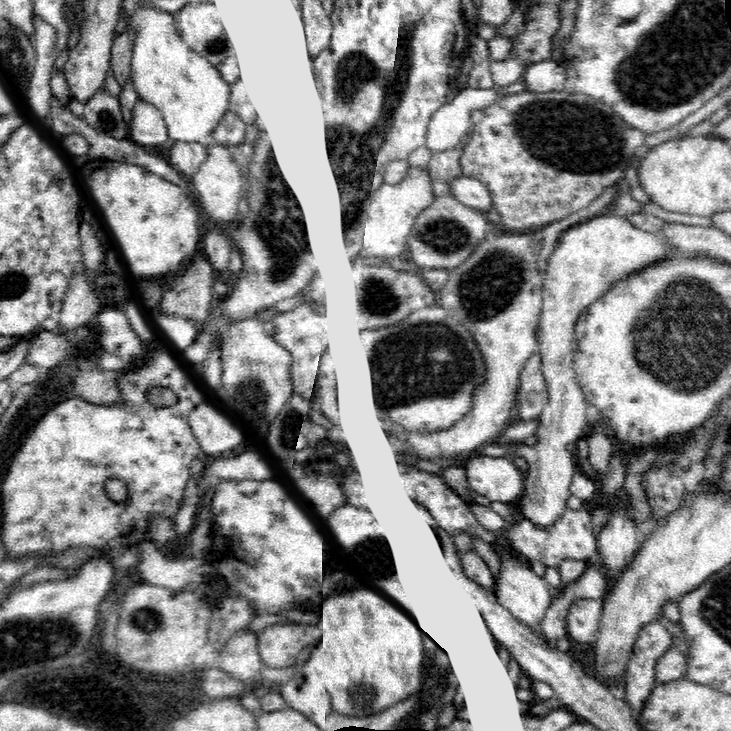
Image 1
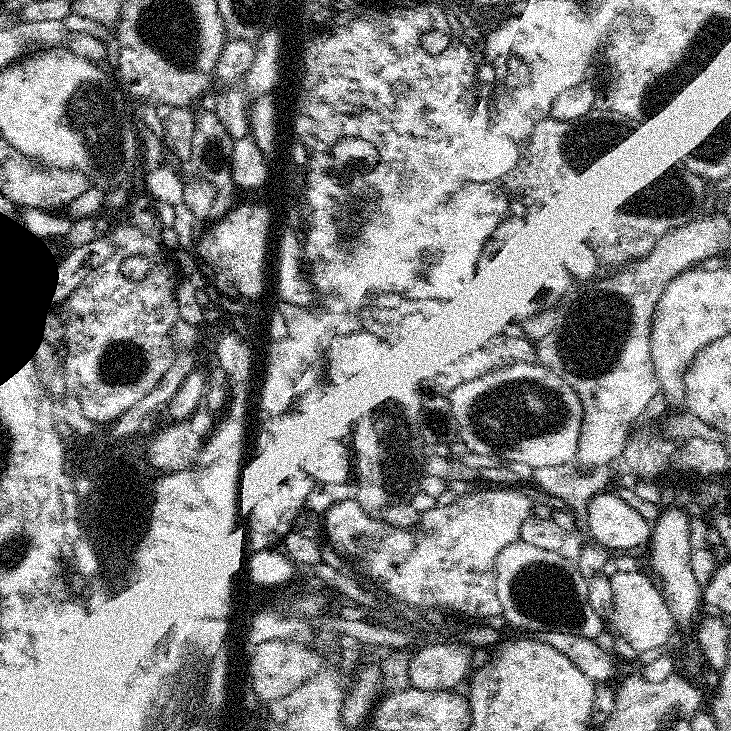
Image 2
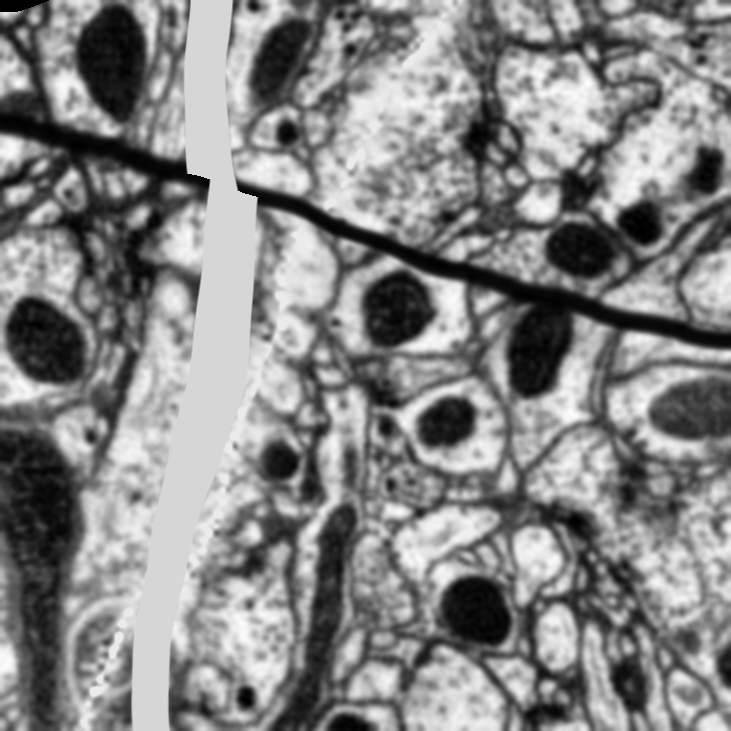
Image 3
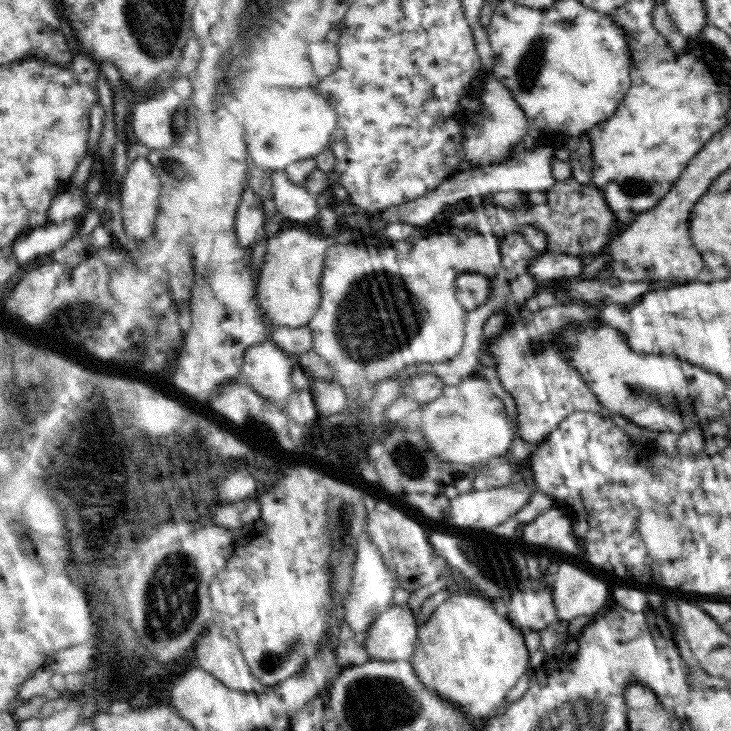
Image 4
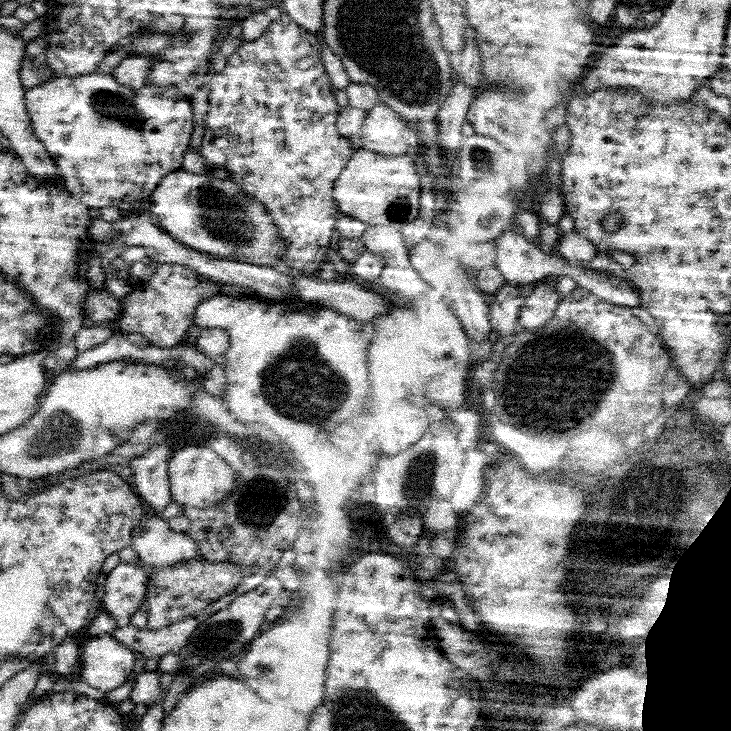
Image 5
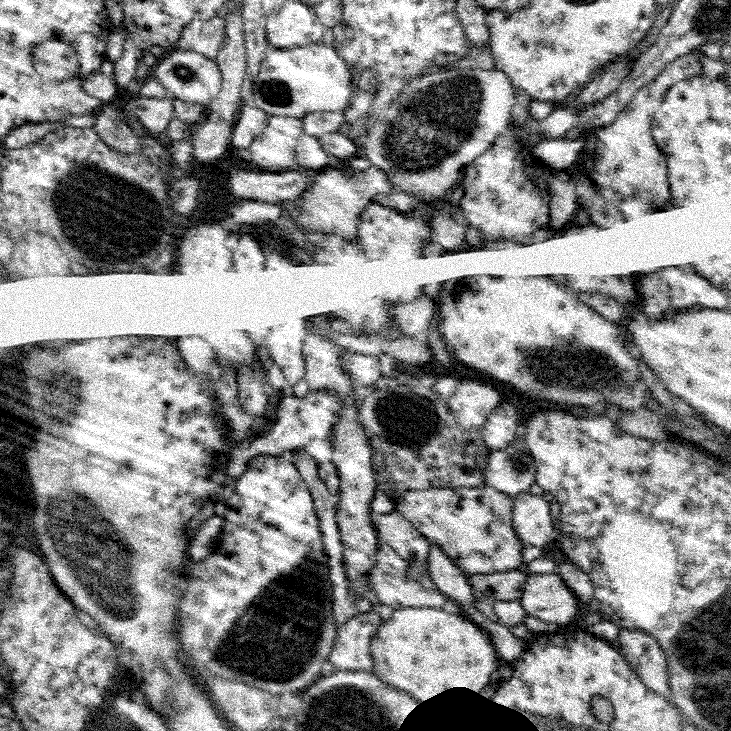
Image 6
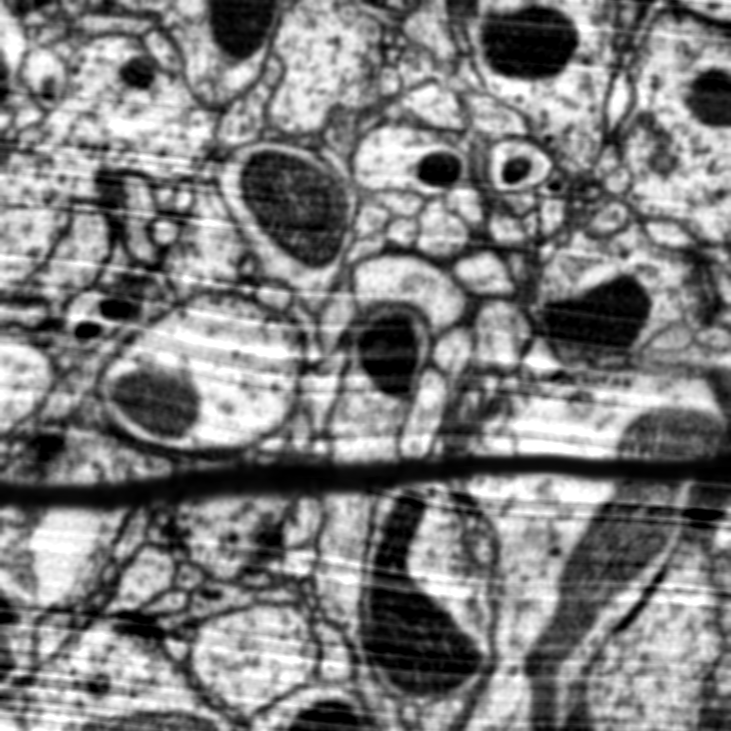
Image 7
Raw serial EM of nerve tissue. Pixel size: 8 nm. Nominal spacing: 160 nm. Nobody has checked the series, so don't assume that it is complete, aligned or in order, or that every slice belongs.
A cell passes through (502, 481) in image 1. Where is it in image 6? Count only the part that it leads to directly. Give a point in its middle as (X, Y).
(532, 515)

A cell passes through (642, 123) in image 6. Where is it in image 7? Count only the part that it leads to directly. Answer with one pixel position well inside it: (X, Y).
(75, 261)

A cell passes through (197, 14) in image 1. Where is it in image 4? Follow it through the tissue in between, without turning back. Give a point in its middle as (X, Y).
(288, 67)

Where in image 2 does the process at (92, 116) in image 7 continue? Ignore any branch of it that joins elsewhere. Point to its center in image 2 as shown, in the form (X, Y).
(554, 35)

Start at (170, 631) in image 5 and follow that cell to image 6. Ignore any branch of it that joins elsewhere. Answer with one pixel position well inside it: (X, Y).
(507, 586)

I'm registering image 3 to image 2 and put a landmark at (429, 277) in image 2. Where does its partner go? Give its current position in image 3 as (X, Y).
(419, 319)

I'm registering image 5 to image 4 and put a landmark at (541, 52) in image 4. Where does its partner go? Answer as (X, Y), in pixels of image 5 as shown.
(127, 121)

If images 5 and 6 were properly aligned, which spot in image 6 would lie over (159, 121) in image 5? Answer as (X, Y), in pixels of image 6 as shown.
(523, 11)

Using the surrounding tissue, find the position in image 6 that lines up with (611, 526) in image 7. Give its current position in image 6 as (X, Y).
(86, 520)

